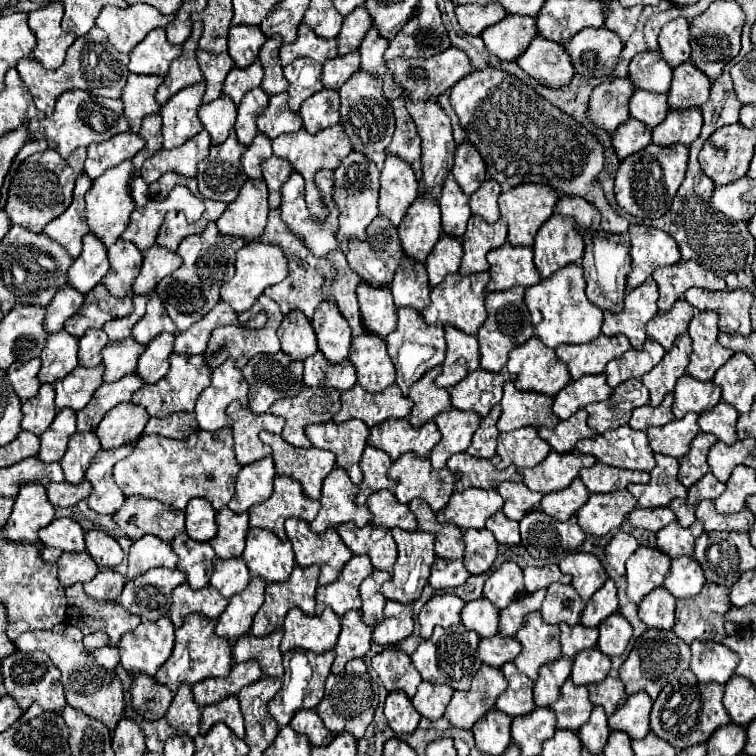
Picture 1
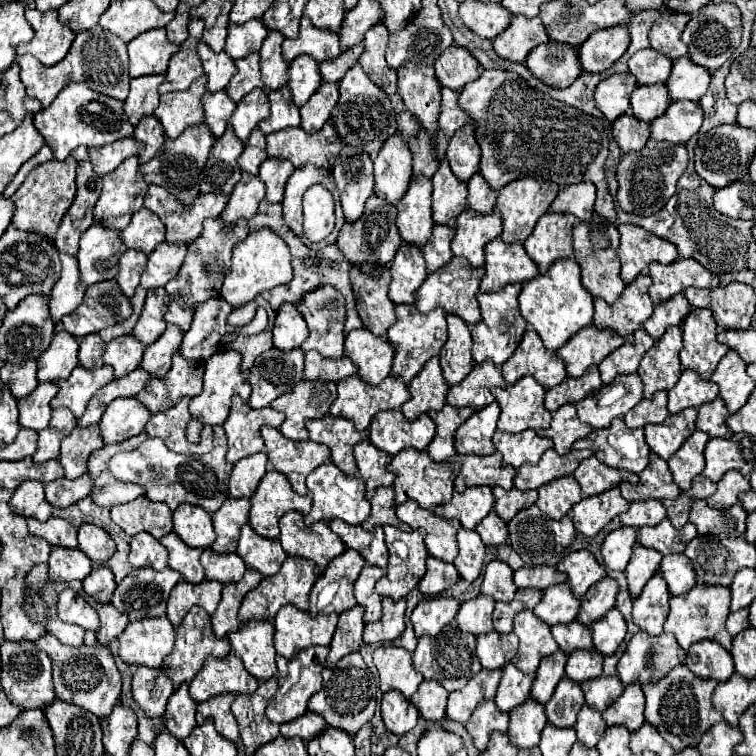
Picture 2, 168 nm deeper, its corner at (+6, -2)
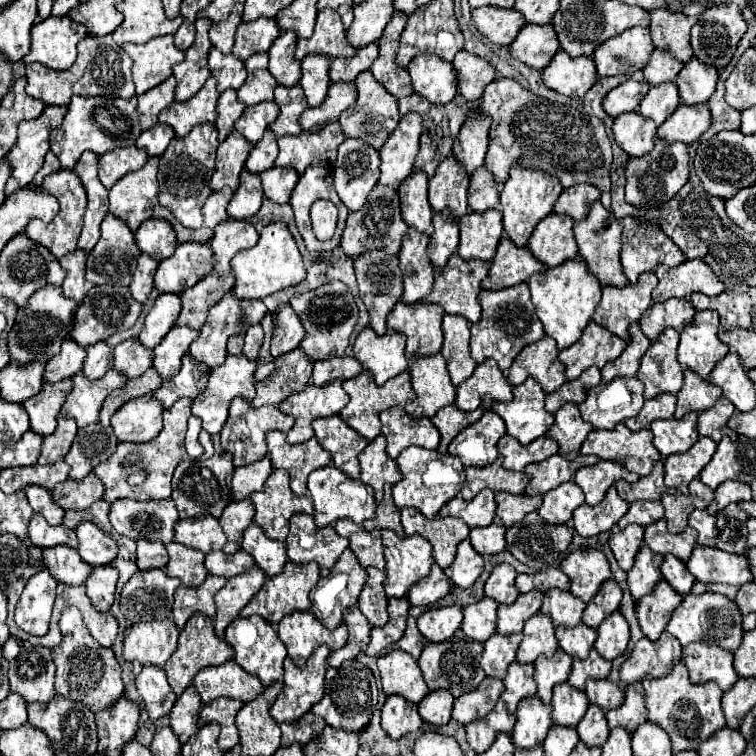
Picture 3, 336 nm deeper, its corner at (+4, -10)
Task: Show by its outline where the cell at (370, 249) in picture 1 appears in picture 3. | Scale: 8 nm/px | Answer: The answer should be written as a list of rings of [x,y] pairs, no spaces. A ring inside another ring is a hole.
[[[376,184],[370,192],[370,198],[366,200],[366,206],[362,206],[362,210],[358,210],[358,212],[348,214],[340,246],[344,248],[344,252],[350,258],[356,258],[362,252],[372,250],[372,248],[384,248],[390,254],[398,254],[400,242],[402,242],[402,236],[406,234],[406,230],[408,230],[408,226],[400,216],[400,202],[398,202],[396,188]]]

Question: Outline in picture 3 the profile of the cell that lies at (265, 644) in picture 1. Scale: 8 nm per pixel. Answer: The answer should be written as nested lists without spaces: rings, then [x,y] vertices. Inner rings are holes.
[[[260,616],[250,618],[236,618],[224,632],[226,642],[234,648],[234,660],[250,674],[256,674],[264,686],[270,686],[272,682],[280,680],[282,676],[282,662],[286,658],[286,646],[278,638],[276,630]]]

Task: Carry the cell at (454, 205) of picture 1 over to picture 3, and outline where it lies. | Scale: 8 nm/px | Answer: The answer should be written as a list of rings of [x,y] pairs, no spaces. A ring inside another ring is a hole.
[[[448,156],[436,168],[436,174],[430,178],[428,200],[434,212],[450,210],[454,218],[462,218],[468,210],[466,194],[468,194],[470,176],[466,168],[454,158]]]

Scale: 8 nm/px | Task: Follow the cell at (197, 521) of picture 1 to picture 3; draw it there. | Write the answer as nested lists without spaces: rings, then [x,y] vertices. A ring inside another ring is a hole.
[[[198,516],[188,520],[178,520],[174,530],[174,542],[180,542],[184,546],[196,548],[204,554],[212,550],[222,550],[226,538],[224,532],[214,516]]]

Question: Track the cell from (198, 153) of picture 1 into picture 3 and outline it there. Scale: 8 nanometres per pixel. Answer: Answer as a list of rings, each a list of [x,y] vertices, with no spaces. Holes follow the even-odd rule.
[[[206,122],[206,124],[194,126],[188,136],[174,138],[174,142],[170,142],[166,152],[160,156],[158,200],[162,206],[168,206],[172,214],[188,228],[202,226],[202,206],[204,206],[204,200],[212,192],[210,174],[214,170],[216,148],[218,148],[218,130],[212,122]]]

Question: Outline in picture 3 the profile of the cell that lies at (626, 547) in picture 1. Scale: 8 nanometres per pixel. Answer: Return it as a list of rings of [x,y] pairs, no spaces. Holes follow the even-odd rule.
[[[630,524],[624,530],[614,530],[608,540],[618,564],[622,570],[630,570],[634,564],[634,556],[644,544],[644,528],[638,524]]]

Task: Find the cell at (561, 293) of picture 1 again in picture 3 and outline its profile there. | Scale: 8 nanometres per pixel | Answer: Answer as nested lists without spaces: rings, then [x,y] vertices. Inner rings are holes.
[[[580,258],[566,260],[564,264],[556,268],[548,268],[546,272],[534,274],[528,280],[528,286],[532,292],[536,314],[540,322],[544,324],[544,332],[546,336],[556,340],[558,350],[572,346],[580,338],[584,326],[590,322],[594,308],[598,306],[600,296],[602,296],[600,282],[592,278],[592,274],[586,270],[586,262],[582,262]]]

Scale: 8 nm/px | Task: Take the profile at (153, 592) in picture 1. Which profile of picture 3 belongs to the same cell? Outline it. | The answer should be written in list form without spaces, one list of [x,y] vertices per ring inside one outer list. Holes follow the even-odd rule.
[[[160,568],[138,570],[122,588],[120,610],[130,624],[166,620],[172,614],[172,594],[178,586],[180,580],[166,576]]]

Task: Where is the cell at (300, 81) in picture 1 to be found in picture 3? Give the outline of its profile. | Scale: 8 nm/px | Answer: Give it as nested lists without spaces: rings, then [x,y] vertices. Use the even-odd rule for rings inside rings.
[[[310,54],[302,60],[302,88],[306,94],[306,100],[310,106],[318,106],[324,102],[328,86],[330,86],[330,78],[328,78],[328,70],[330,70],[330,58],[326,58],[326,54]]]

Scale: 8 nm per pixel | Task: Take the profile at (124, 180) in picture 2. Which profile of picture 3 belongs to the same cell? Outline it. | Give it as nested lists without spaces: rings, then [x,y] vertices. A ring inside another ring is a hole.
[[[148,158],[142,170],[126,174],[110,190],[110,212],[122,218],[134,232],[152,216],[158,204],[158,158]]]

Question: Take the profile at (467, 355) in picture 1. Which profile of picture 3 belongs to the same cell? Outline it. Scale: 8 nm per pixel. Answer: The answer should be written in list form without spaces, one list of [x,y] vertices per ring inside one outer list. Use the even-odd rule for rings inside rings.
[[[444,314],[442,330],[444,330],[444,344],[440,354],[446,358],[452,384],[458,386],[466,378],[470,378],[476,368],[476,362],[470,356],[470,348],[468,348],[470,324],[462,316]]]

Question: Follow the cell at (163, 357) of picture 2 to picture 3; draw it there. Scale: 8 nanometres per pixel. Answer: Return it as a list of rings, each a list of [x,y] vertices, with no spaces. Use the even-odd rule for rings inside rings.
[[[174,326],[166,338],[154,348],[154,368],[166,380],[180,370],[182,356],[188,352],[188,346],[198,338],[196,330]]]

